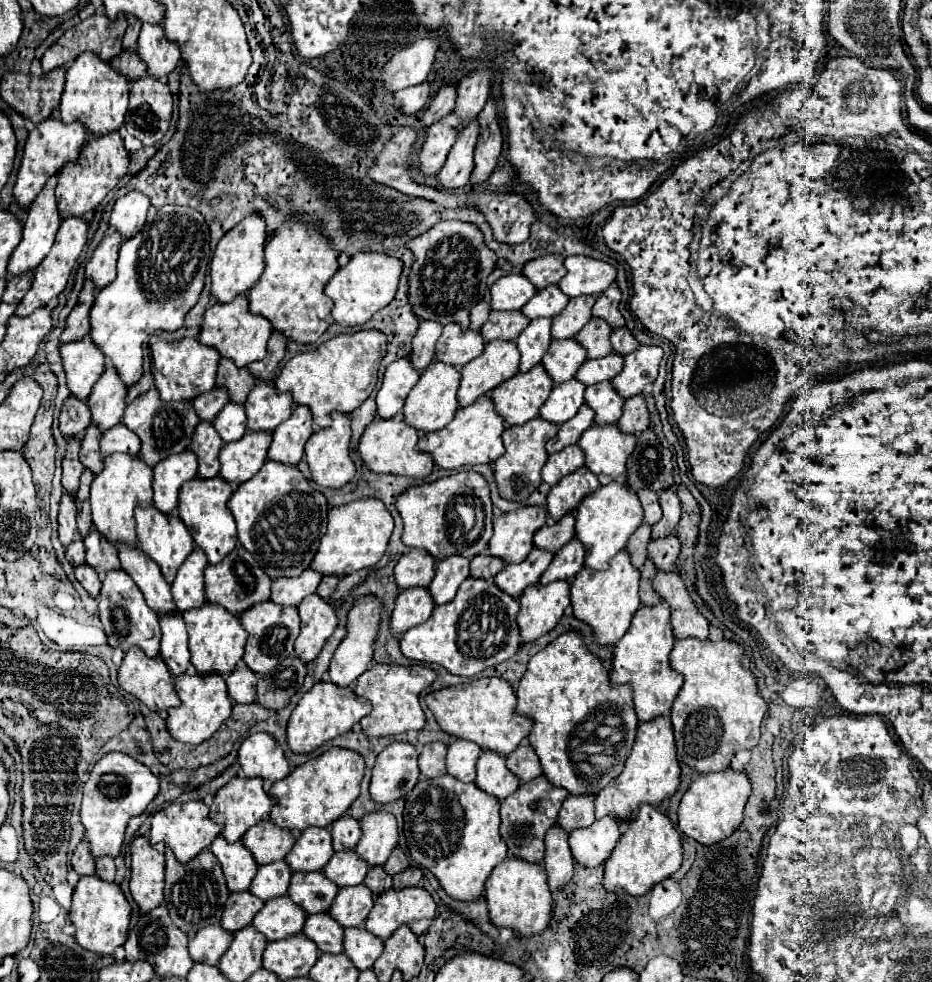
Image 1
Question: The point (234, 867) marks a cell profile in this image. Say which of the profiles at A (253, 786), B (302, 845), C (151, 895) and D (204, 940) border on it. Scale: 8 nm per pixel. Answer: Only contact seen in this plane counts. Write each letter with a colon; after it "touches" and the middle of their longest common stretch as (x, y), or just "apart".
A: touches (228, 840)
B: apart
C: apart
D: apart

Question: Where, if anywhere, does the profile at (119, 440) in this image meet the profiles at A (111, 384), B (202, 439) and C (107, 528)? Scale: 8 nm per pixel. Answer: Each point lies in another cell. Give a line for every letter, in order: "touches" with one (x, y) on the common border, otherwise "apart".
A: touches (111, 426)
B: apart
C: touches (121, 451)

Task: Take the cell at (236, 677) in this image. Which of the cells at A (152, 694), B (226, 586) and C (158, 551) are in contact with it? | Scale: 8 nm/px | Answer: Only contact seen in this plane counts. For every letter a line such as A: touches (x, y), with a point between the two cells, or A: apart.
A: apart
B: apart
C: apart

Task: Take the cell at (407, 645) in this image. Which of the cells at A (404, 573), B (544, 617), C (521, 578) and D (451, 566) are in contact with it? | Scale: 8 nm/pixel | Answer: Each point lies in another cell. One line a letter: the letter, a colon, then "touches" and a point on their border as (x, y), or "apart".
A: apart
B: touches (517, 621)
C: touches (503, 589)
D: touches (455, 593)

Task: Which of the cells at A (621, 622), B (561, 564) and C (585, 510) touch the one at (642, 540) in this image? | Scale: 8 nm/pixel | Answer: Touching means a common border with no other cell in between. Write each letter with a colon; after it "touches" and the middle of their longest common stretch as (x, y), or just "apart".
A: touches (631, 560)
B: apart
C: touches (632, 534)

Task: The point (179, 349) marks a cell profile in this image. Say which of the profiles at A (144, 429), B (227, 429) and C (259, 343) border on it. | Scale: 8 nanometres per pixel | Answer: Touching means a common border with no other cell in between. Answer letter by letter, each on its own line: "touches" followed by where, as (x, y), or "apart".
A: touches (170, 400)
B: apart
C: touches (208, 345)

